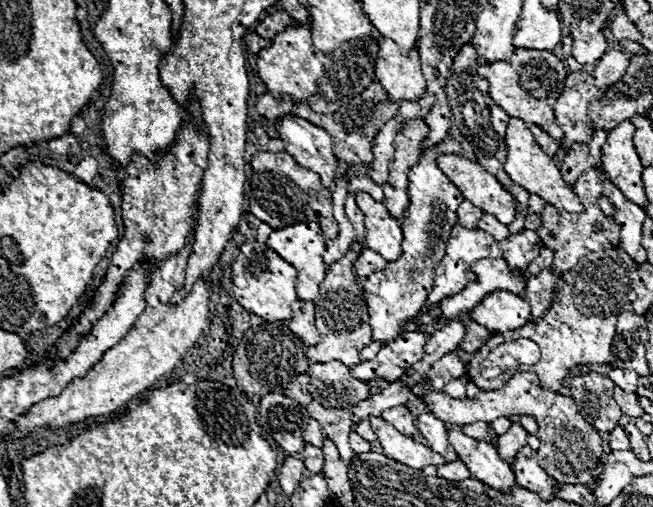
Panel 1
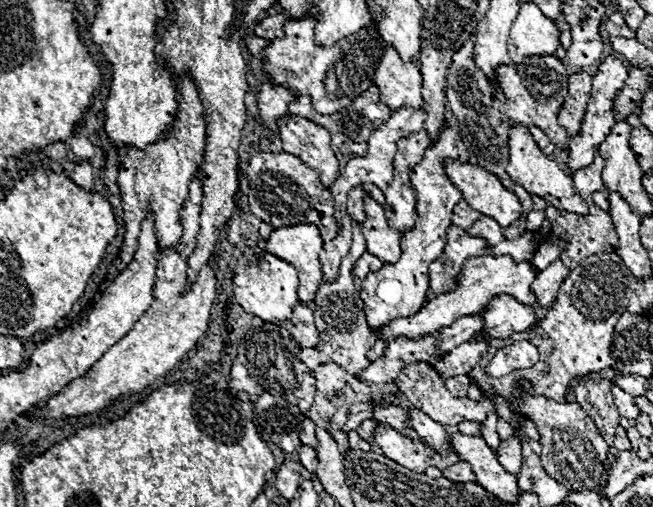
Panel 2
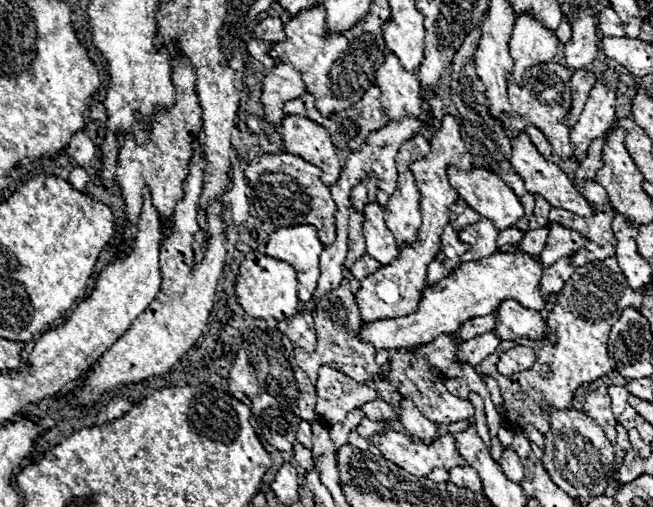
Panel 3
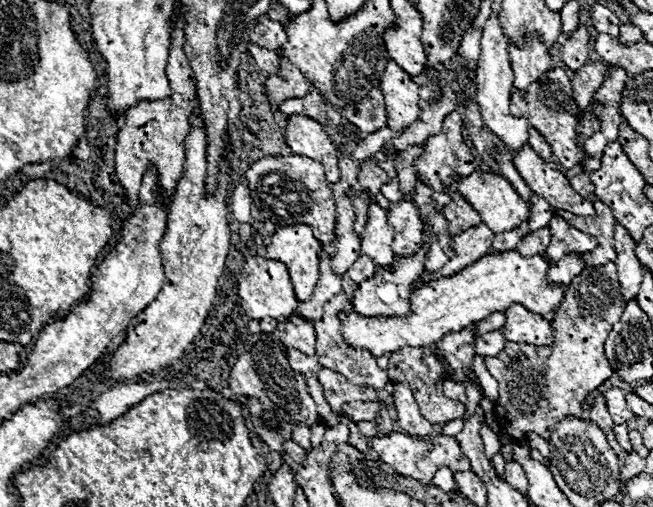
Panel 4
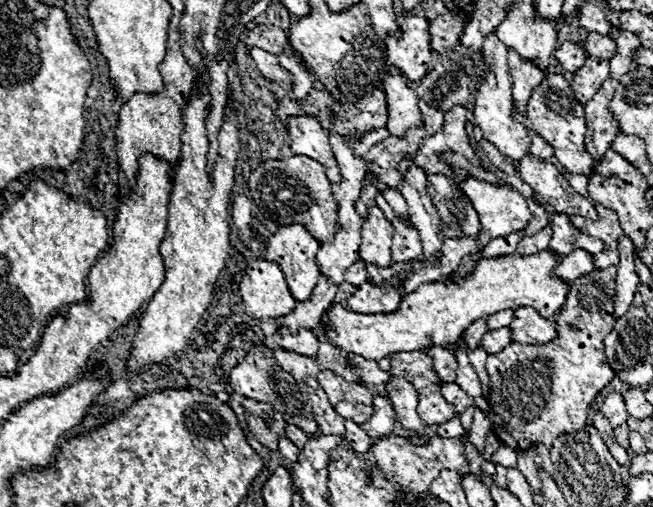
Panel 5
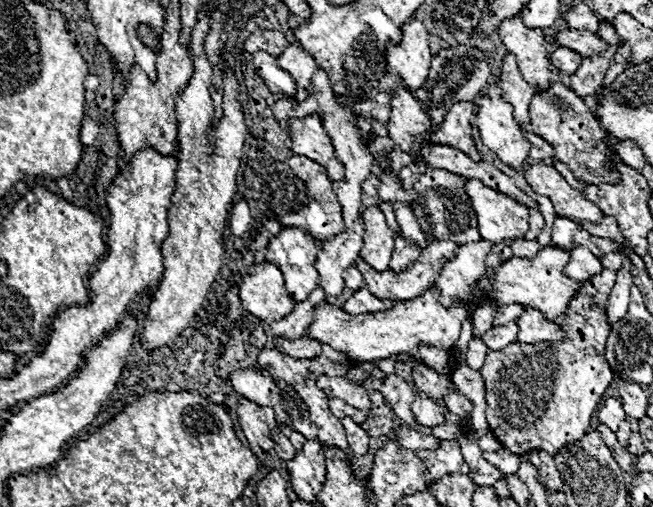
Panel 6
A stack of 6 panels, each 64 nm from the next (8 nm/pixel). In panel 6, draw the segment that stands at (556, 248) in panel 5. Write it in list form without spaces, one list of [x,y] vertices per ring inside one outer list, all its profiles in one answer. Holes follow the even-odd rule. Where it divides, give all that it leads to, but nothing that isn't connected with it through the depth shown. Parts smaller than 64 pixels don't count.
[[[556,218],[554,220],[554,228],[552,228],[552,246],[560,246],[566,250],[572,250],[578,246],[578,228],[574,228],[574,240],[572,240],[572,226],[578,226],[572,220],[566,218]],[[576,244],[576,246],[572,246]]]

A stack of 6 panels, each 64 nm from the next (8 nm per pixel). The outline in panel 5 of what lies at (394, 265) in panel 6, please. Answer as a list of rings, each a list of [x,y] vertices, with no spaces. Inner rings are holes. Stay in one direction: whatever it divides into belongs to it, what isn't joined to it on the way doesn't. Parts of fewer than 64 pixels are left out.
[[[396,218],[394,222],[394,252],[392,252],[392,264],[408,262],[418,256],[422,256],[422,244],[420,234],[416,228],[408,228]]]

